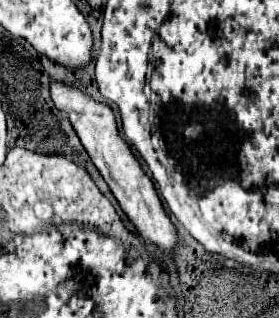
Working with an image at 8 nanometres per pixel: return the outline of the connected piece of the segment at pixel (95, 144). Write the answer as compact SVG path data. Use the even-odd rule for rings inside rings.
M51 81L51 99L59 111L65 111L69 115L69 121L73 123L73 129L77 131L85 151L89 153L93 165L99 169L105 183L111 187L121 209L125 211L133 227L137 229L137 235L143 237L145 241L151 241L161 251L169 251L173 255L177 249L177 229L171 223L169 215L165 213L163 203L155 193L153 181L143 173L139 161L131 153L125 139L119 137L111 107L95 101L91 95L83 93L79 87L67 85L63 81Z

